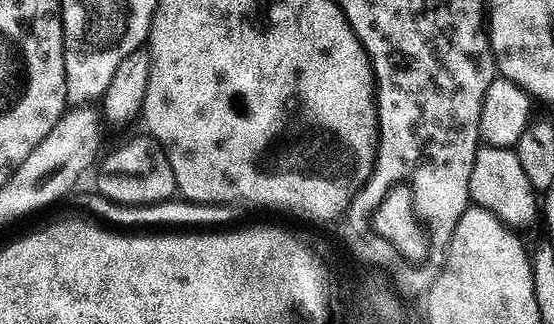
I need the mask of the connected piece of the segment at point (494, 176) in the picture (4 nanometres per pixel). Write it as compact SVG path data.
M484 145L477 150L474 165L470 169L468 197L475 206L491 213L509 229L528 227L535 219L537 222L538 192L530 185L522 163L511 147Z

